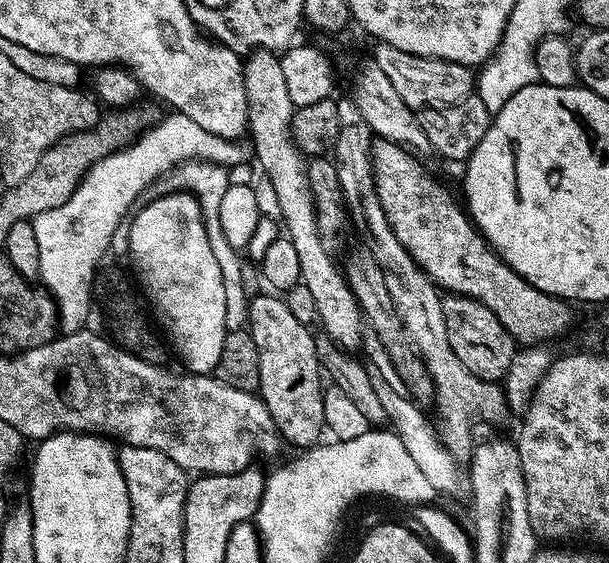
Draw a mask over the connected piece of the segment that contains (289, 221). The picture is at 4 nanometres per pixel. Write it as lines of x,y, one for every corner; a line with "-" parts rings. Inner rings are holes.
259,49
245,58
244,91
248,99
248,138
252,153
258,156
261,174
272,183
279,199
282,212
281,224
285,236
296,247
300,258
301,285
308,287
316,302
321,332
326,333
339,346
354,351
361,346
364,332
362,309
346,282
343,270
335,258
324,251
317,231
317,211
314,208
312,187
309,186
307,158
296,147
290,130
290,120
294,117
296,106
288,95
288,86
284,80
284,67
277,52
-
254,144
254,149
253,145
-
322,325
322,326
321,326

